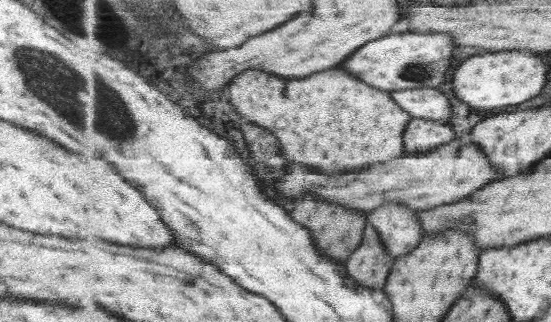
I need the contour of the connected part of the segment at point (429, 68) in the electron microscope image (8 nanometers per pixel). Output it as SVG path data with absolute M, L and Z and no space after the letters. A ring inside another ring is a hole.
M406 32L385 36L383 40L375 40L367 44L367 48L359 48L355 56L351 56L341 68L359 76L361 80L384 91L398 91L421 87L435 88L445 82L445 72L453 64L453 56L457 54L456 40L446 32Z

